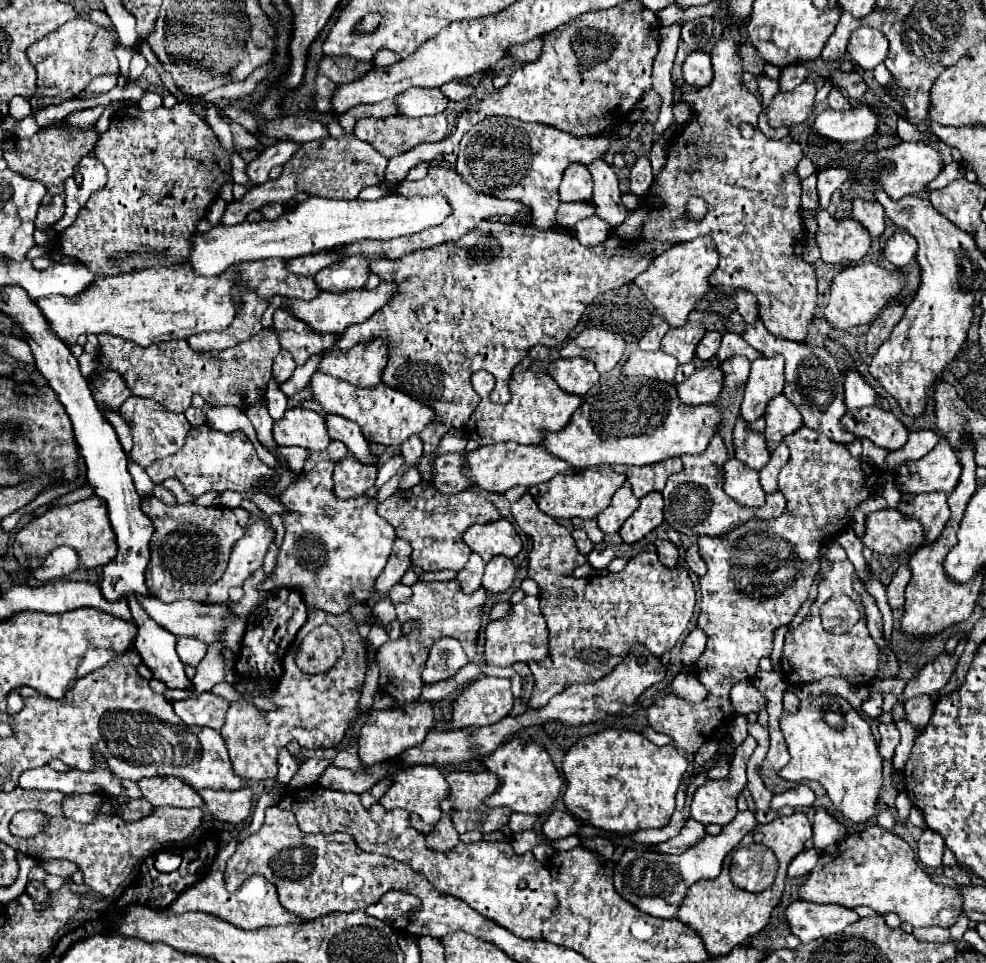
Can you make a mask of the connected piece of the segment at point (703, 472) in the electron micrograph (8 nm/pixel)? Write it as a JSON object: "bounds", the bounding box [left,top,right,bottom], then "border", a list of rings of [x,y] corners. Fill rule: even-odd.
{"bounds":[664,434,748,536],"border":[[[716,434],[710,440],[708,448],[702,454],[698,454],[698,456],[684,454],[682,456],[682,462],[684,462],[682,472],[670,476],[666,482],[666,488],[664,488],[664,518],[674,530],[678,530],[680,534],[688,534],[688,536],[692,536],[692,534],[722,536],[728,530],[732,530],[734,526],[744,524],[748,520],[748,508],[738,506],[724,492],[722,466],[727,458],[727,449],[720,434]]]}

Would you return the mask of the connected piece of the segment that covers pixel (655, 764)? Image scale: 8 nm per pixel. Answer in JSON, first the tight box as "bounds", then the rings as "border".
{"bounds":[562,730,688,834],"border":[[[604,730],[598,734],[582,736],[564,756],[562,772],[566,778],[564,804],[576,818],[594,824],[608,832],[632,834],[646,828],[662,828],[674,812],[674,796],[688,770],[688,760],[672,746],[656,746],[644,734],[634,730]]]}

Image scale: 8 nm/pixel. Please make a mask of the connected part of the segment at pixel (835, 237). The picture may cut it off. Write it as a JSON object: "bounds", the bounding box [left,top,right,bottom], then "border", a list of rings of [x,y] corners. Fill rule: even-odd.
{"bounds":[822,218,870,262],"border":[[[830,218],[830,226],[824,226],[822,230],[822,260],[824,260],[824,248],[826,254],[832,254],[836,262],[840,260],[850,260],[850,262],[860,262],[868,248],[870,248],[870,236],[852,218],[844,220],[834,220]]]}

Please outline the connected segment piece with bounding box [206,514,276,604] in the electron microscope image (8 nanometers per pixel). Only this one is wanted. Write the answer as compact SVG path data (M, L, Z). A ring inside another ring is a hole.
M250 514L248 520L250 524L246 526L244 536L232 548L232 556L224 576L218 582L214 582L214 586L210 586L210 594L206 602L226 604L228 590L232 586L242 586L246 578L250 578L258 568L262 568L268 546L276 538L276 530L270 524L268 516L262 518L262 516Z

